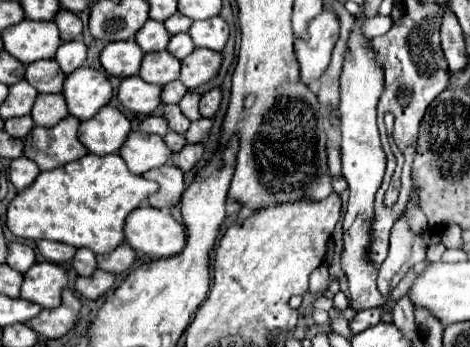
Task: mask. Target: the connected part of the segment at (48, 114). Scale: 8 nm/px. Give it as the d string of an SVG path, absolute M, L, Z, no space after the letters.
M39 94L33 104L33 110L31 110L31 118L39 126L57 124L67 114L69 112L67 112L67 106L63 104L61 94Z

